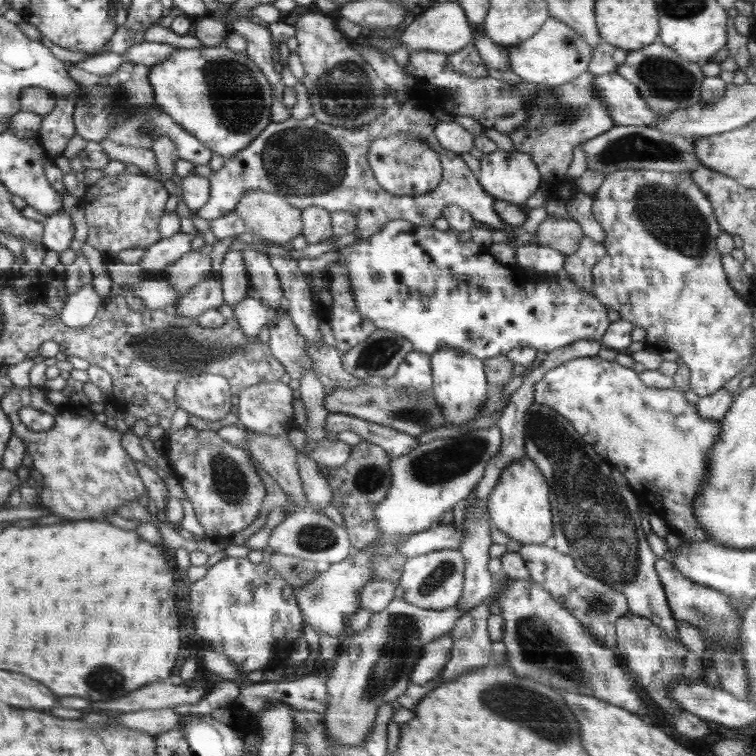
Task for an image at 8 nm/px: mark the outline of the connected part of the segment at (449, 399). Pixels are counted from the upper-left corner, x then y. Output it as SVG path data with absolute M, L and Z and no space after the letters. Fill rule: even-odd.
M440 350L434 352L430 360L433 378L432 395L446 419L446 426L467 424L470 420L476 419L478 411L486 403L490 385L485 375L483 360L462 350Z

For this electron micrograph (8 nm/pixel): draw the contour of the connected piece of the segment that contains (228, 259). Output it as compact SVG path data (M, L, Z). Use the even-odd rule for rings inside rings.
M232 250L225 254L220 274L223 303L234 308L236 303L240 303L251 292L242 251Z

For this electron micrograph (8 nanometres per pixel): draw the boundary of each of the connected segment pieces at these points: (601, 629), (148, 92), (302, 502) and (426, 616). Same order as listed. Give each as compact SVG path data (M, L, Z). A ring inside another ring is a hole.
M550 543L522 545L519 554L524 564L527 565L532 582L552 594L561 606L574 615L584 627L588 627L589 632L594 634L599 641L608 647L615 648L615 623L629 613L626 596L577 570L573 558L561 554Z
M125 61L116 72L104 77L90 75L73 64L66 64L65 69L82 86L83 93L86 93L85 98L76 105L73 123L75 134L87 141L98 143L106 139L113 126L119 126L148 104L155 104L152 87L147 78L149 68L146 66Z
M247 433L246 446L252 458L260 462L262 468L277 480L294 508L311 506L302 490L302 480L296 464L297 450L287 434Z
M394 597L385 610L372 614L370 624L365 630L344 638L334 658L334 667L325 681L329 705L324 712L324 727L326 727L326 733L330 735L328 739L332 739L334 743L364 747L366 737L374 726L378 708L382 704L394 702L407 690L412 667L418 661L426 644L438 637L450 634L456 622L466 614L465 610L461 610L456 605L444 610L430 611Z

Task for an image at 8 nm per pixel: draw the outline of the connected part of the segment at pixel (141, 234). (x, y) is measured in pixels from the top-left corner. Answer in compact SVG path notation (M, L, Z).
M128 172L106 176L87 187L94 192L94 200L83 207L88 224L86 242L104 256L113 258L126 248L146 247L160 241L158 224L165 214L169 193L160 181L148 174Z

